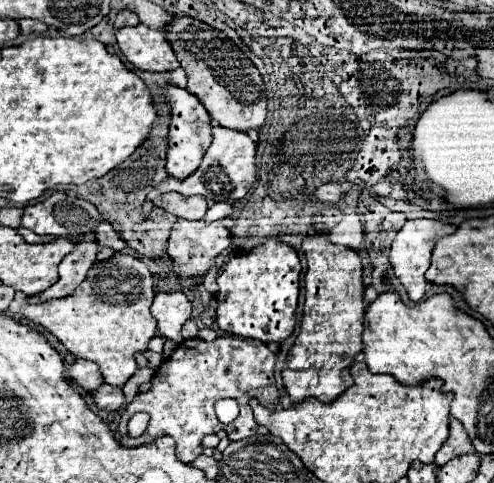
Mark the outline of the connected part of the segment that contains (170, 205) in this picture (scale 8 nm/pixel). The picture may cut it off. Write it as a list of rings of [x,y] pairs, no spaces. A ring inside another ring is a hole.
[[[166,192],[158,198],[154,198],[154,204],[164,208],[166,212],[178,216],[178,218],[184,218],[184,220],[202,220],[206,210],[208,210],[208,202],[206,198],[186,198],[178,192]]]

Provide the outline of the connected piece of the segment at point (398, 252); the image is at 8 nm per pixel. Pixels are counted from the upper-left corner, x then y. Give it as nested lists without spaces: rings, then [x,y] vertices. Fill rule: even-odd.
[[[408,220],[404,224],[404,228],[396,234],[392,248],[390,248],[390,264],[394,268],[396,278],[402,282],[402,286],[408,292],[408,298],[412,302],[420,302],[424,292],[426,292],[426,280],[424,280],[424,272],[430,268],[430,256],[432,256],[432,248],[434,244],[448,234],[454,234],[456,226],[452,224],[442,224],[438,220]]]

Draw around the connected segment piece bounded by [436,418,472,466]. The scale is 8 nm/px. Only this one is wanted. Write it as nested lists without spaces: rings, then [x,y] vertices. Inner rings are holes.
[[[452,418],[450,420],[450,436],[442,444],[442,448],[436,452],[436,464],[442,466],[442,464],[446,464],[448,460],[452,460],[456,456],[468,454],[470,450],[472,450],[472,442],[470,442],[464,426],[456,418]]]

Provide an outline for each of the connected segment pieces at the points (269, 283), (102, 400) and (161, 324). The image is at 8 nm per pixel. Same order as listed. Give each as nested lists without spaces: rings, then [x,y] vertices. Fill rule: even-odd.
[[[268,240],[244,256],[232,256],[218,276],[218,326],[242,338],[254,338],[264,344],[284,342],[296,326],[296,304],[300,294],[300,258],[296,250],[284,242]]]
[[[102,384],[102,386],[98,386],[96,390],[92,390],[90,394],[94,396],[96,406],[98,406],[100,410],[108,410],[108,412],[118,410],[118,408],[122,406],[122,402],[124,402],[122,390],[120,390],[120,388],[114,388],[114,386],[110,386],[110,384]]]
[[[160,292],[156,294],[152,302],[152,314],[158,320],[158,330],[164,338],[182,342],[184,338],[180,336],[182,324],[190,318],[192,314],[192,304],[182,292]]]

